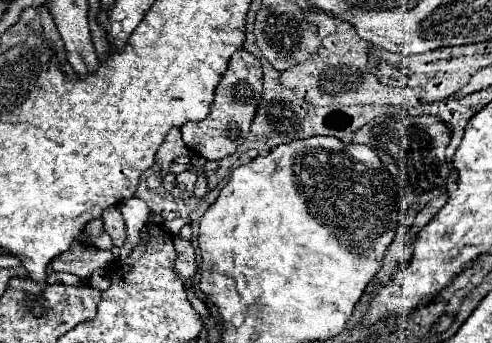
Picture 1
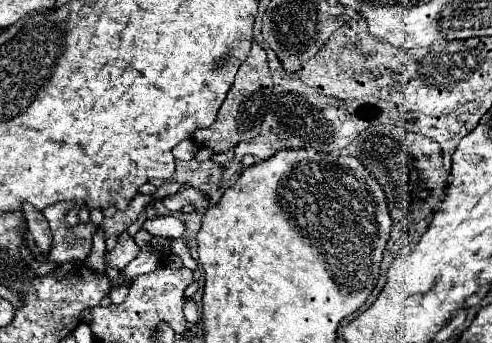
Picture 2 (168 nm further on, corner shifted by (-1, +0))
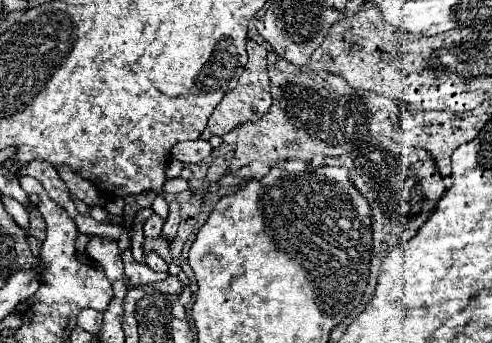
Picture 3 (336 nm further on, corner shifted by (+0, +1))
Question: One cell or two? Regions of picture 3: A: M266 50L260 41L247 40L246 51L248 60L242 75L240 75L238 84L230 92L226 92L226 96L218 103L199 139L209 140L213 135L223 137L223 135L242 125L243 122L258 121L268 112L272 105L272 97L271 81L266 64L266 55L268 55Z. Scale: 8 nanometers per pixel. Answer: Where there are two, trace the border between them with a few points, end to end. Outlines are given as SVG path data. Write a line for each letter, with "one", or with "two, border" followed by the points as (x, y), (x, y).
A: one

